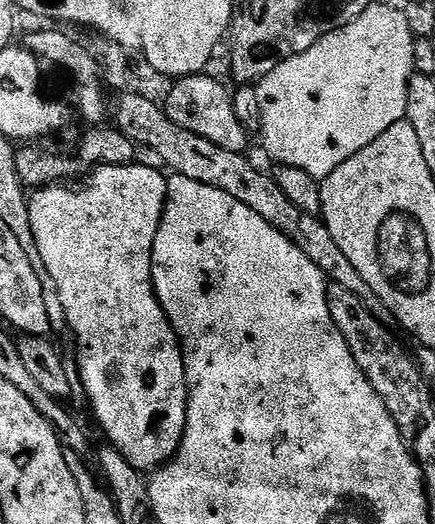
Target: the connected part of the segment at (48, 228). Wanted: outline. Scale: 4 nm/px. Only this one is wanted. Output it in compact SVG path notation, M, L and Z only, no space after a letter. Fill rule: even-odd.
M100 166L95 175L88 180L87 186L80 190L70 190L67 184L40 186L28 197L29 228L33 228L33 240L37 240L37 252L41 252L41 260L45 264L49 276L53 276L53 284L57 284L57 296L61 296L61 308L65 308L65 326L75 333L75 346L79 349L79 378L83 381L83 390L91 401L91 410L103 429L108 443L119 450L121 456L142 472L154 472L160 466L174 458L179 451L183 433L187 427L187 373L183 363L183 348L171 321L165 316L161 304L155 295L151 279L151 257L153 256L153 240L157 240L157 228L161 224L161 216L167 199L168 175L162 169L154 170L151 166Z

